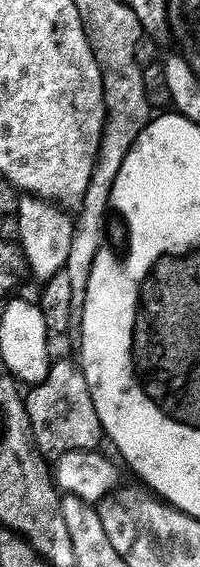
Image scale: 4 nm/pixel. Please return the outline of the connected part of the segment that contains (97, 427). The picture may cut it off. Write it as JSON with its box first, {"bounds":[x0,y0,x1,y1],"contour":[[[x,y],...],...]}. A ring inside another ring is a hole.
{"bounds":[25,358,104,457],"contour":[[[56,358],[47,370],[47,376],[28,391],[31,392],[26,392],[25,402],[29,425],[40,452],[54,457],[63,451],[90,451],[100,446],[99,439],[104,438],[103,426],[97,417],[97,409],[93,409],[93,397],[89,397],[87,382],[78,362]]]}

